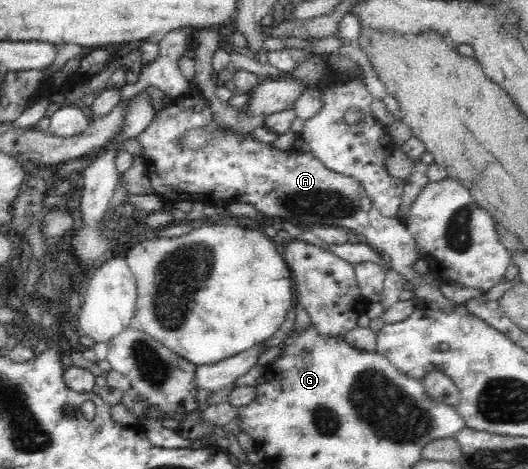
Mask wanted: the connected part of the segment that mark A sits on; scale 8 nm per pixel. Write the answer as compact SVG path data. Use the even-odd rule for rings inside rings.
M190 90L172 98L155 114L137 140L143 148L141 156L146 160L147 176L154 194L164 203L190 200L222 207L238 201L252 205L262 215L274 220L294 218L308 224L354 230L373 249L389 254L392 269L412 283L414 300L419 306L448 312L455 310L457 303L442 294L443 283L432 272L418 274L414 269L423 256L410 231L396 217L382 218L362 183L354 177L328 170L310 152L294 148L278 150L255 139L252 132L232 132L215 126L212 110L201 91ZM196 127L210 129L212 142L200 150L190 150L183 146L183 134Z

